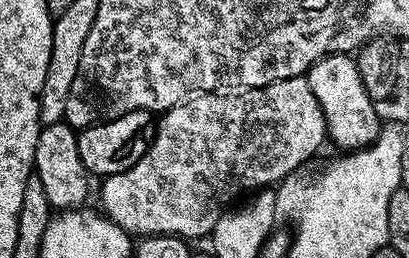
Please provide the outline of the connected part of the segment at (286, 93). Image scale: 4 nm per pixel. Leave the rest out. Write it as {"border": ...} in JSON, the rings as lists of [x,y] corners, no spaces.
{"border":[[[306,76],[281,79],[256,89],[200,93],[194,97],[188,97],[186,101],[182,101],[179,105],[173,106],[172,109],[166,110],[160,117],[163,118],[160,121],[158,118],[157,124],[154,126],[151,145],[145,151],[145,155],[141,155],[141,159],[137,159],[137,163],[133,163],[133,167],[129,167],[129,171],[121,171],[112,177],[104,177],[101,181],[103,190],[100,191],[99,197],[103,200],[102,212],[110,221],[117,223],[117,227],[121,227],[126,233],[132,235],[173,233],[184,239],[192,239],[191,237],[206,238],[210,234],[211,228],[217,223],[217,219],[223,216],[225,210],[232,204],[230,201],[242,189],[259,191],[264,187],[271,187],[271,184],[274,186],[276,183],[290,178],[294,174],[291,172],[294,169],[301,168],[322,147],[323,141],[325,145],[325,142],[328,140],[327,123],[321,109],[321,103],[317,103],[317,95],[313,95],[313,91],[309,91],[309,83]]]}

